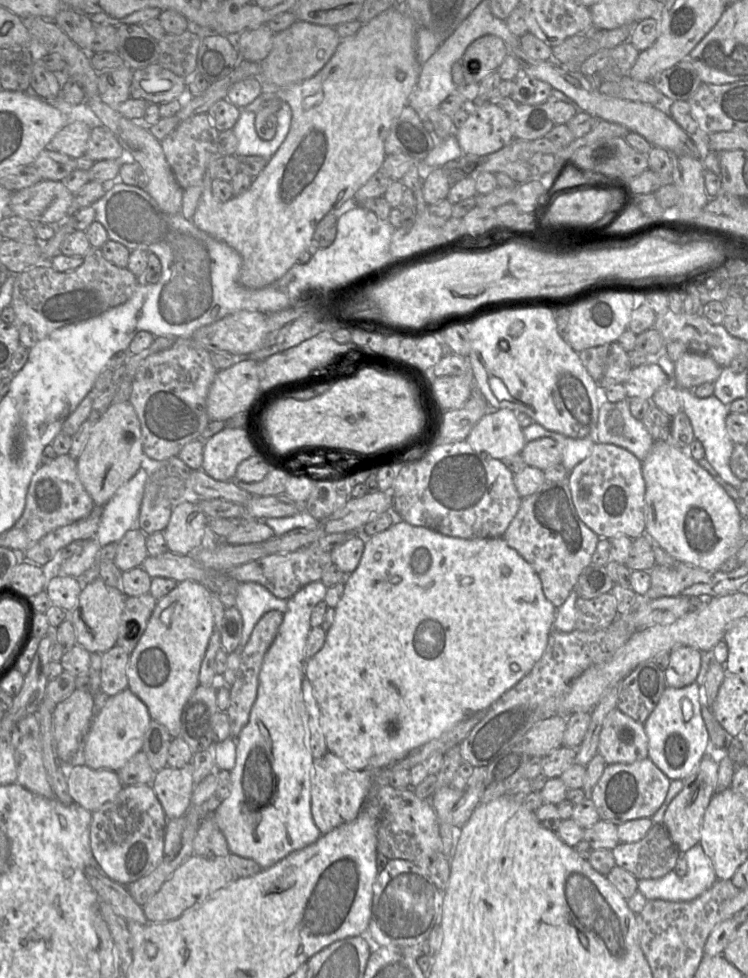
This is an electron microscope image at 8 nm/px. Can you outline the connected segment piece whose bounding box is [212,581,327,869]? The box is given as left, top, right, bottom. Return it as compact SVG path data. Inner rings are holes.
M315 581L287 600L283 621L263 659L249 721L235 739L236 762L230 772L230 794L212 813L230 852L254 860L262 869L315 843L322 835L311 813L314 758L307 743L308 714L302 682L311 613L326 592L327 587Z

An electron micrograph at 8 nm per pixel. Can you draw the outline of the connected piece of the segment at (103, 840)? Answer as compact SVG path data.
M151 784L124 786L114 800L92 812L90 845L101 871L124 886L152 872L165 857L167 822Z

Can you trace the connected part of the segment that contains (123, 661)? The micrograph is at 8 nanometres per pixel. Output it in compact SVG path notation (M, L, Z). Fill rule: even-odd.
M118 645L101 654L100 688L102 694L110 697L128 688L128 661L129 654Z

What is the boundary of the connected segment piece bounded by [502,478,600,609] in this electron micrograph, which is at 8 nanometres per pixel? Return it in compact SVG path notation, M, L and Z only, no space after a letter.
M568 478L564 481L557 482L546 481L534 494L523 498L516 516L511 521L502 538L504 538L507 544L511 548L515 549L532 566L532 568L541 580L542 589L545 597L556 607L556 609L558 609L566 601L570 592L574 589L581 573L587 566L591 564L592 555L600 539L600 537L596 533L594 533L589 527L587 527L584 522L579 518L572 500L571 491L568 485Z

